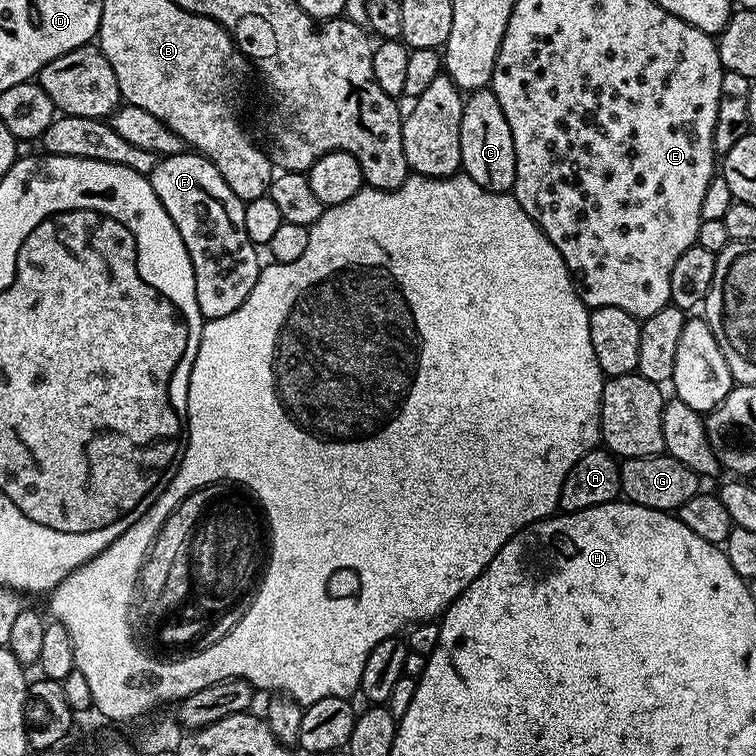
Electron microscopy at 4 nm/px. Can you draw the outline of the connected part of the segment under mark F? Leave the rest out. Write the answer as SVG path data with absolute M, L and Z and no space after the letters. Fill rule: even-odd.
M192 150L182 151L177 156L165 155L151 172L150 179L154 194L162 202L166 214L170 214L174 226L178 226L178 234L182 234L182 242L190 254L198 310L205 320L226 318L226 314L234 314L234 310L246 302L250 290L254 290L262 267L262 259L256 253L259 252L257 245L252 244L246 234L245 201L236 197L220 171L207 158Z

